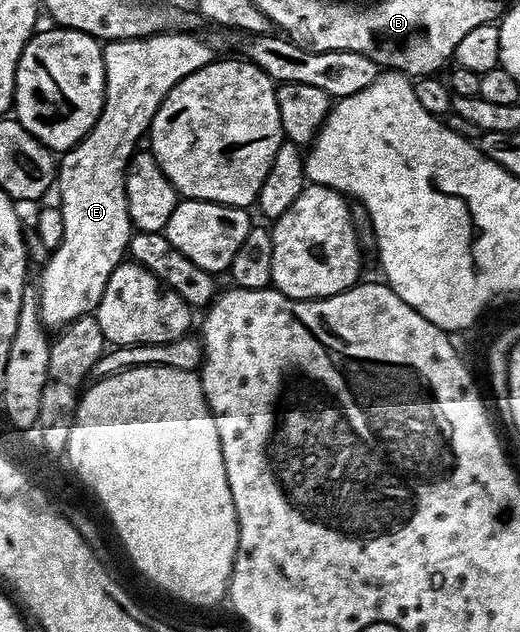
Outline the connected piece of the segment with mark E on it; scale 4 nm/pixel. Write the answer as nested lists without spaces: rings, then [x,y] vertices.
[[[168,30],[165,34],[154,34],[148,38],[134,38],[133,40],[117,40],[116,42],[108,42],[103,46],[104,68],[106,70],[106,78],[104,80],[104,104],[101,108],[100,115],[97,116],[96,123],[93,124],[92,130],[74,147],[66,151],[58,159],[57,162],[57,191],[59,190],[59,199],[57,205],[61,216],[65,216],[65,236],[61,236],[61,244],[57,244],[55,250],[50,251],[46,255],[47,263],[43,266],[43,271],[39,274],[39,282],[37,281],[37,289],[39,292],[39,311],[41,312],[41,320],[48,331],[58,332],[64,326],[70,324],[73,320],[77,320],[86,314],[94,314],[101,296],[105,292],[105,284],[109,284],[109,276],[119,267],[120,262],[124,261],[127,254],[127,246],[131,242],[133,227],[131,217],[129,216],[129,208],[127,207],[127,197],[125,196],[125,176],[127,175],[127,165],[131,163],[131,157],[137,152],[139,141],[144,141],[145,135],[151,129],[151,121],[157,112],[157,108],[163,104],[167,93],[173,89],[179,81],[185,76],[189,76],[193,72],[197,72],[201,68],[205,68],[209,63],[216,61],[217,54],[211,51],[211,46],[200,35],[195,32],[180,32],[178,30]]]

